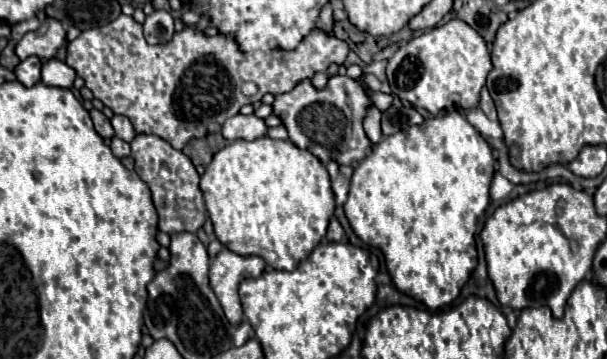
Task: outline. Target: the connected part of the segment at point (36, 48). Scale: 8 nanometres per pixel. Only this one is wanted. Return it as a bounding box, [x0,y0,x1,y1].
[16,19,66,61]

